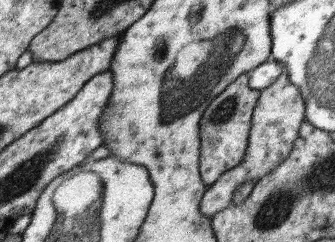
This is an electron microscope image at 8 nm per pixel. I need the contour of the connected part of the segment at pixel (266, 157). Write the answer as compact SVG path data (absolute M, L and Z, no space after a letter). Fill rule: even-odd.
M285 69L274 83L260 91L260 97L252 114L248 146L242 162L224 172L212 186L207 187L200 203L200 212L212 217L226 209L233 202L234 191L238 185L252 180L258 182L276 168L276 165L282 164L282 159L288 157L304 120L304 99L299 88L290 82L289 74Z

